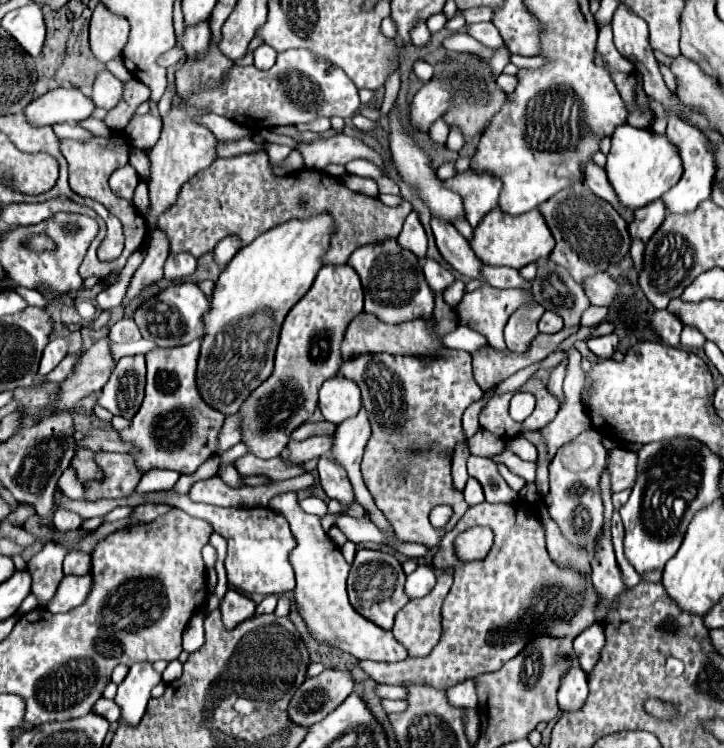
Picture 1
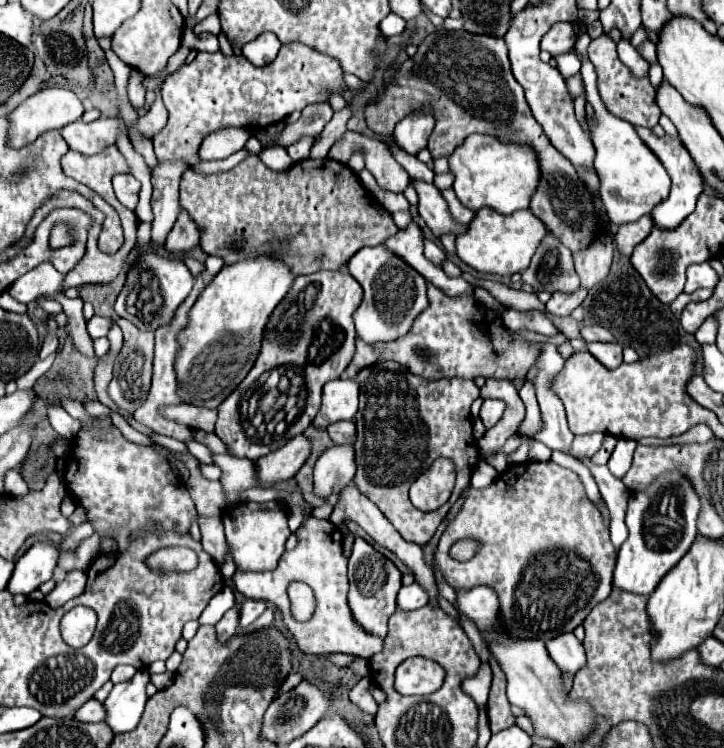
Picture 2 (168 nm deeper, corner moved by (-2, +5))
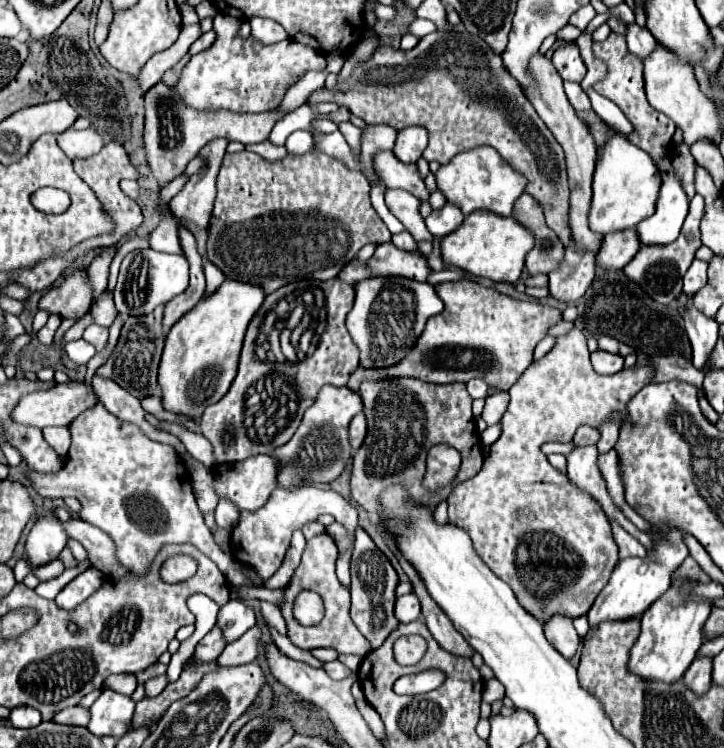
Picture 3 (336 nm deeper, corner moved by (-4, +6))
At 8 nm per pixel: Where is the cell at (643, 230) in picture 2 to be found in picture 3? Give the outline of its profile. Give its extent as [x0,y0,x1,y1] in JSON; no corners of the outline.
[597,230,639,268]

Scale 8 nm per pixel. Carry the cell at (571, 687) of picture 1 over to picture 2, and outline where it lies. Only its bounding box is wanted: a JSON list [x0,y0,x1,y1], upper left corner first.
[545,631,585,675]

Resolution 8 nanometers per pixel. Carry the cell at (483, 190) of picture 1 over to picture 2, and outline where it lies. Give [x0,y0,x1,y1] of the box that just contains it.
[443,189,475,223]

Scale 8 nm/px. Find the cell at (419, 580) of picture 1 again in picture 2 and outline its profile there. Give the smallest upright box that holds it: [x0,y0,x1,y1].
[397,583,427,611]

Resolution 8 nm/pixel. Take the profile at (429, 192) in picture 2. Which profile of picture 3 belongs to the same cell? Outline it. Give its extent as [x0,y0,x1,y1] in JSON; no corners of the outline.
[375,152,429,200]

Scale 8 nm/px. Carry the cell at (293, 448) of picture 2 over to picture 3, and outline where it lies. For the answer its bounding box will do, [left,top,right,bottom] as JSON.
[213,454,281,510]

